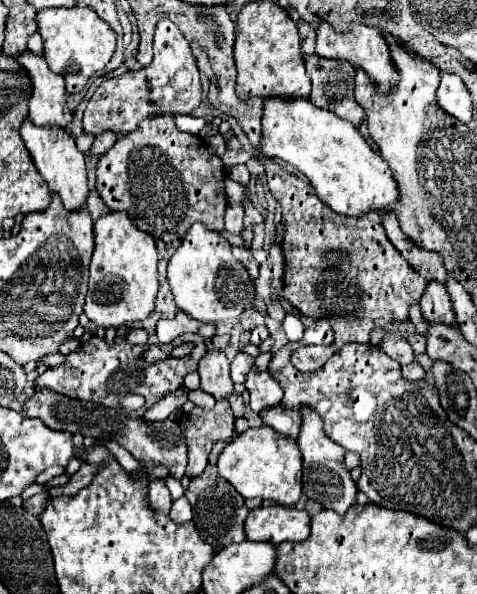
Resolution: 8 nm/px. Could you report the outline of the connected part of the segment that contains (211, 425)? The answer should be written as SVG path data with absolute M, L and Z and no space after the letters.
M218 401L214 409L204 411L194 407L192 421L178 419L188 445L188 467L186 475L198 477L208 465L208 453L216 441L226 441L234 435L234 415L228 401Z

